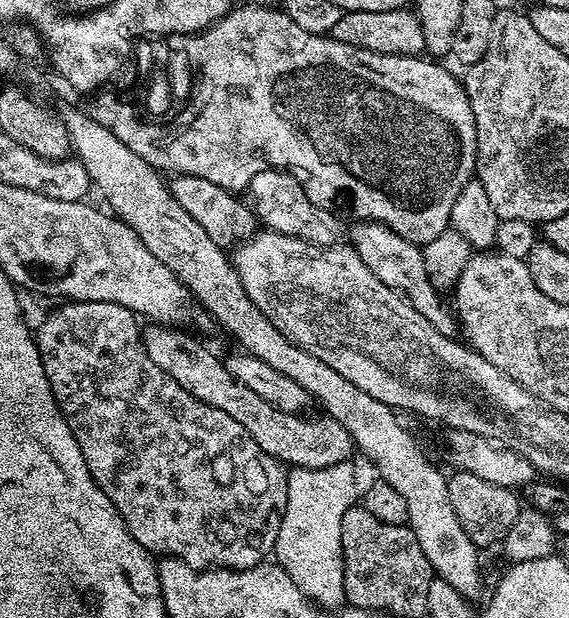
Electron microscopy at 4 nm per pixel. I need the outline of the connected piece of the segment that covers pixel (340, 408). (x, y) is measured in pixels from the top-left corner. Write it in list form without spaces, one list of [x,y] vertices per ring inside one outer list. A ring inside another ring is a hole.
[[[72,108],[68,113],[63,113],[62,119],[72,143],[75,159],[79,160],[85,167],[95,191],[98,190],[104,195],[105,202],[103,201],[103,203],[119,219],[135,230],[140,241],[146,246],[146,250],[150,250],[150,254],[154,254],[154,258],[158,258],[158,262],[162,262],[166,266],[170,266],[170,270],[174,270],[174,274],[187,285],[188,291],[192,293],[196,303],[215,321],[217,319],[224,326],[225,330],[241,344],[239,347],[245,353],[266,362],[267,365],[278,370],[281,375],[292,378],[294,382],[308,391],[315,401],[320,400],[324,406],[323,411],[334,417],[352,435],[353,445],[358,449],[358,452],[361,452],[376,467],[376,472],[380,475],[377,477],[383,483],[394,486],[394,490],[398,490],[398,494],[402,494],[402,498],[406,498],[407,525],[418,538],[418,544],[422,546],[422,552],[426,554],[433,573],[439,579],[450,582],[450,586],[454,586],[454,590],[458,590],[469,602],[475,601],[475,596],[480,592],[481,549],[467,536],[466,530],[463,529],[454,512],[454,505],[450,500],[450,490],[448,489],[449,477],[440,473],[424,457],[419,442],[404,429],[403,422],[399,420],[401,417],[398,415],[397,409],[386,406],[386,402],[378,402],[378,398],[370,398],[370,394],[366,394],[366,390],[358,390],[358,386],[354,386],[354,382],[346,382],[346,378],[342,378],[342,374],[338,374],[338,370],[330,370],[330,366],[326,366],[326,362],[314,358],[314,354],[302,350],[294,342],[287,340],[273,326],[270,318],[266,318],[266,314],[262,314],[262,310],[258,310],[254,306],[254,302],[250,302],[250,294],[246,294],[240,276],[236,272],[236,267],[232,265],[229,253],[221,245],[215,244],[210,238],[210,234],[206,234],[206,230],[202,230],[202,226],[198,226],[198,222],[194,222],[194,218],[190,218],[190,214],[186,214],[183,206],[173,198],[171,187],[166,183],[165,177],[155,168],[150,167],[145,160],[138,158],[138,154],[134,154],[134,150],[130,150],[130,146],[126,146],[113,132],[106,130],[106,126],[94,122],[87,111],[79,112],[78,109]]]

